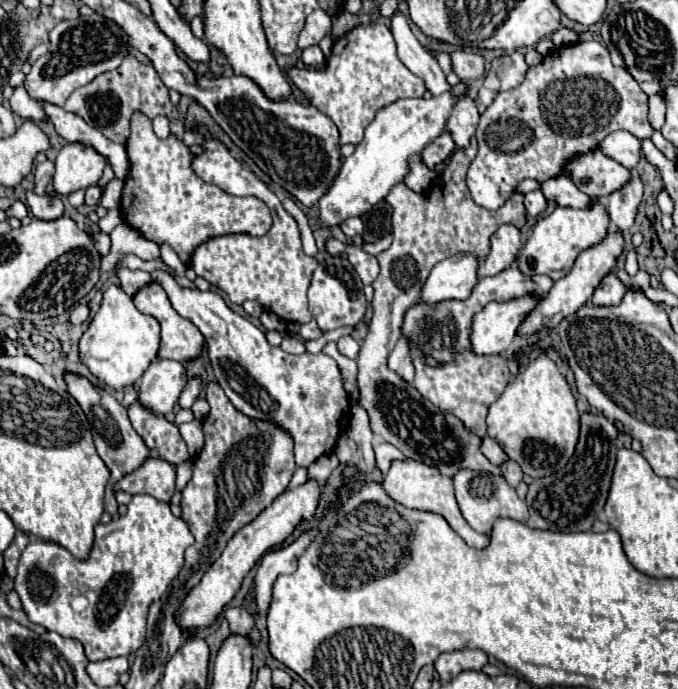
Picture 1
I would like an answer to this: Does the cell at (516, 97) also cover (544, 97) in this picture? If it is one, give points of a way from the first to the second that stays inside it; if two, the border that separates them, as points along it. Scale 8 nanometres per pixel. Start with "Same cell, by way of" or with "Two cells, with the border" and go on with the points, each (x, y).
Same cell, by way of (536, 83)

